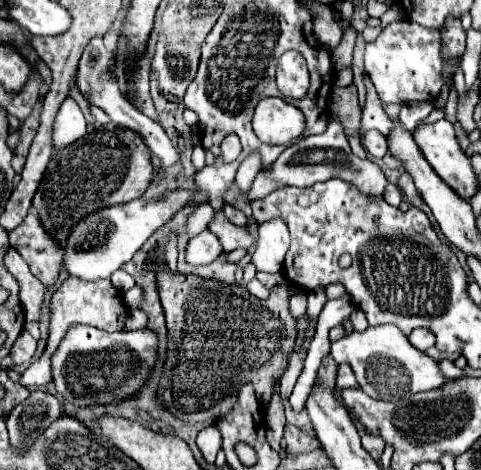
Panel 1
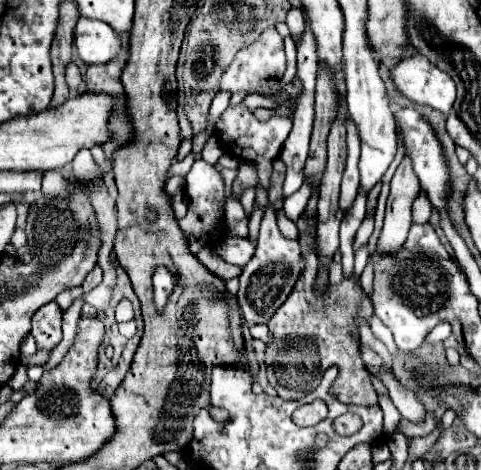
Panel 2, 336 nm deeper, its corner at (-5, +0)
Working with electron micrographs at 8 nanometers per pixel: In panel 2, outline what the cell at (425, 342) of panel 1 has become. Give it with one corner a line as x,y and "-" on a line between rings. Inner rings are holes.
439,322
427,336
427,344
437,344
437,342
443,342
447,340
447,336
451,334
451,324
449,322

